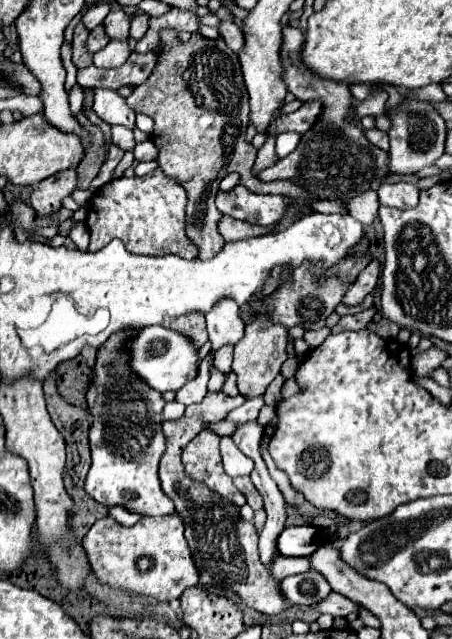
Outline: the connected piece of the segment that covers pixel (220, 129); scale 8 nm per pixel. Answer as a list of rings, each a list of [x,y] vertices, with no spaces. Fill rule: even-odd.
[[[172,29],[162,31],[162,53],[158,63],[152,75],[132,91],[126,103],[136,113],[144,113],[154,119],[152,141],[158,147],[156,161],[160,169],[166,175],[176,177],[188,193],[186,233],[198,247],[198,259],[212,259],[224,247],[224,239],[218,233],[222,213],[216,209],[214,199],[220,193],[222,177],[228,173],[238,173],[240,184],[257,194],[322,199],[290,181],[264,183],[252,175],[256,149],[246,143],[246,127],[250,119],[248,93],[240,77],[238,55],[222,37],[210,41],[200,35],[192,35],[188,43],[182,43]]]

